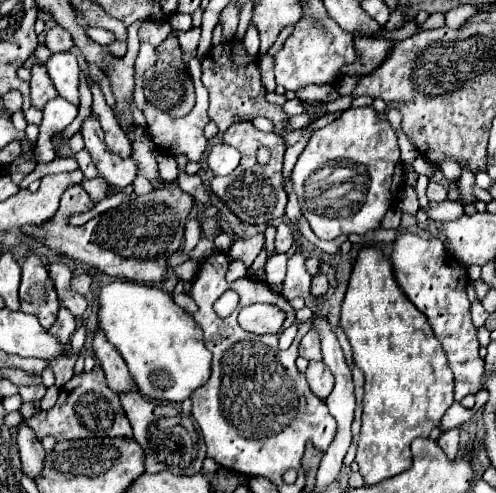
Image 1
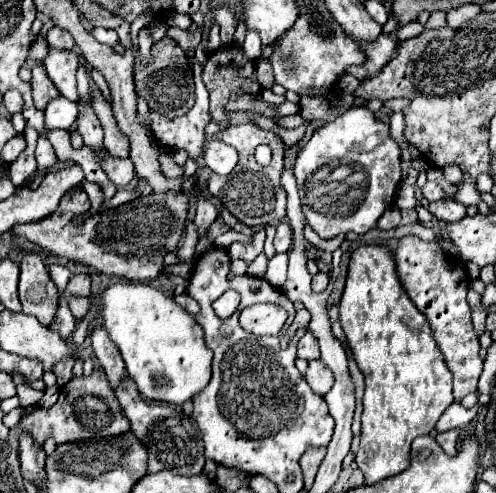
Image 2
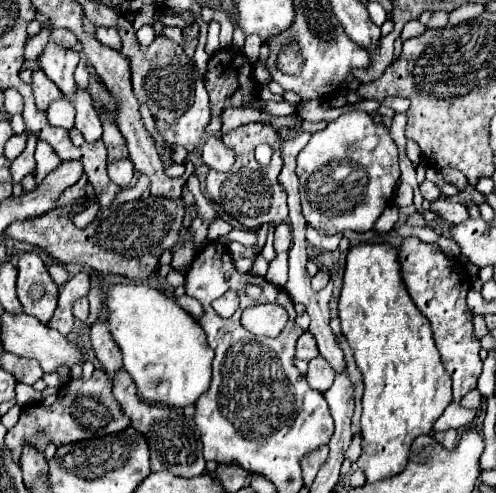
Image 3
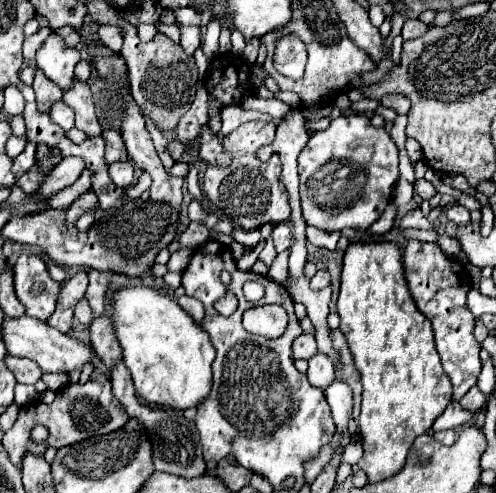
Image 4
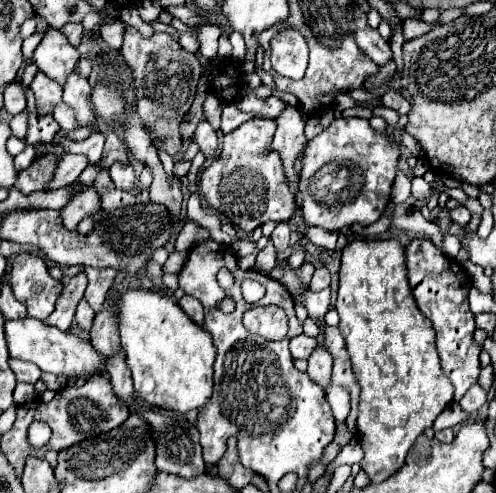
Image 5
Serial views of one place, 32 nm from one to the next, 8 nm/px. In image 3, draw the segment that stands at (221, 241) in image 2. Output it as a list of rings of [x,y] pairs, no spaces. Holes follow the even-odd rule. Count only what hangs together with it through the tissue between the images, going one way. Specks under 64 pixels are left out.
[[[233,228],[233,230],[225,236],[221,236],[218,238],[217,242],[221,244],[228,245],[232,241],[237,241],[244,246],[252,246],[255,244],[257,240],[256,231],[242,231],[237,228]]]

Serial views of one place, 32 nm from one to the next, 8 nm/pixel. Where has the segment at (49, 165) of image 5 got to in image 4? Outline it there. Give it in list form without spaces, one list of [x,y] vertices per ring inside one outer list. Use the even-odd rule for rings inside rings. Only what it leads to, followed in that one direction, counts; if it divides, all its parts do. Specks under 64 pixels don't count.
[[[38,164],[32,168],[32,170],[28,170],[16,184],[28,194],[28,192],[36,192],[36,188],[40,188],[40,184],[42,184],[42,176],[38,174]]]

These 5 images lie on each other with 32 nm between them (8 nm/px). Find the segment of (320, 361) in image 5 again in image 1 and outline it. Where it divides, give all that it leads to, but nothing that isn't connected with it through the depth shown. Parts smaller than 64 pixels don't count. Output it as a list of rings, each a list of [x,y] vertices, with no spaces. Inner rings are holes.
[[[310,362],[308,370],[306,370],[306,378],[310,384],[310,390],[326,402],[326,398],[330,396],[332,388],[334,388],[334,376],[332,372],[328,372],[328,366],[324,362]]]

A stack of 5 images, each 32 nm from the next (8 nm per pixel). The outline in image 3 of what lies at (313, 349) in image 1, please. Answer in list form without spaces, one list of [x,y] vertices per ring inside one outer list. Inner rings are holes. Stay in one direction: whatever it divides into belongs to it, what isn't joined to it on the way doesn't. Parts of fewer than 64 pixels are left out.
[[[304,332],[300,338],[298,338],[298,344],[296,344],[296,358],[302,358],[302,360],[312,360],[318,356],[318,346],[316,346],[316,338],[310,334],[310,332]]]

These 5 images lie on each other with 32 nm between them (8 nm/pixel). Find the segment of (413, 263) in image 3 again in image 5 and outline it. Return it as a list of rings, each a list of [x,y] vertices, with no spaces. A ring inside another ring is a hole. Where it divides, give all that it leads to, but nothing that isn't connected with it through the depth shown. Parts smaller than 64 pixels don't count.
[[[412,240],[404,254],[412,296],[420,312],[430,318],[436,330],[436,346],[442,360],[442,370],[454,386],[454,400],[460,400],[466,390],[478,382],[480,374],[480,348],[474,342],[474,314],[468,308],[468,290],[472,288],[472,280],[460,262],[444,256],[442,250],[430,240]]]

